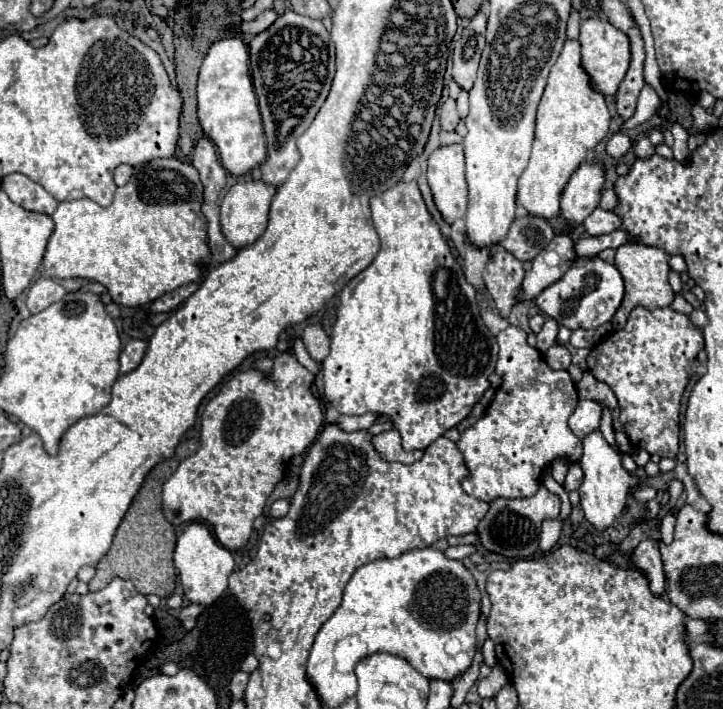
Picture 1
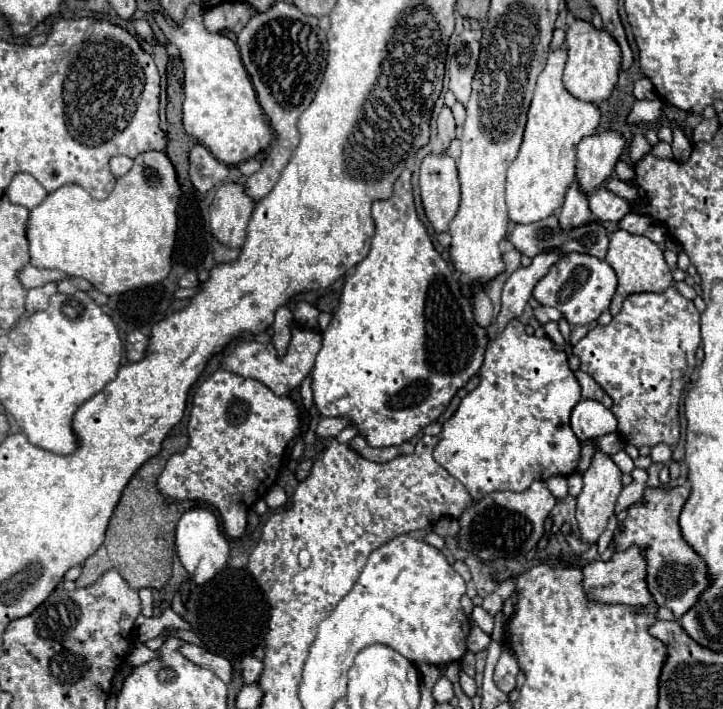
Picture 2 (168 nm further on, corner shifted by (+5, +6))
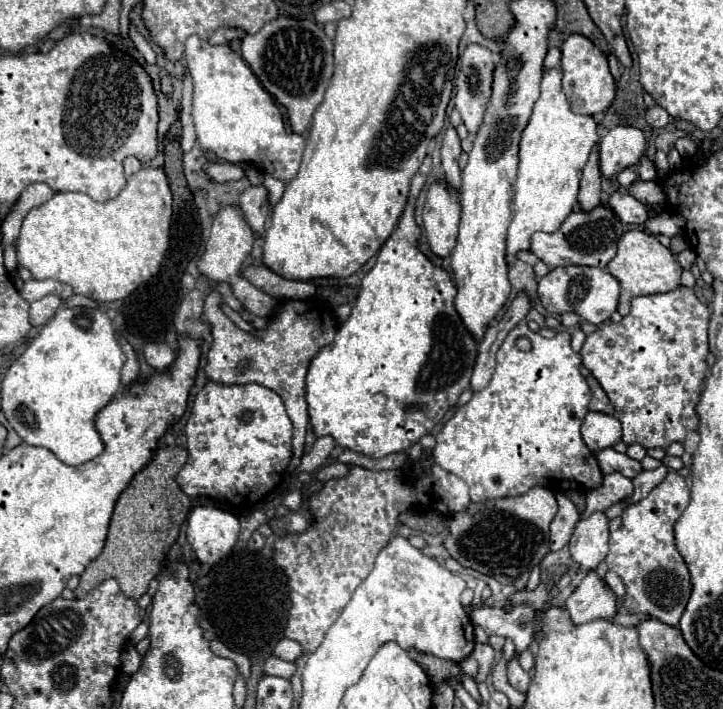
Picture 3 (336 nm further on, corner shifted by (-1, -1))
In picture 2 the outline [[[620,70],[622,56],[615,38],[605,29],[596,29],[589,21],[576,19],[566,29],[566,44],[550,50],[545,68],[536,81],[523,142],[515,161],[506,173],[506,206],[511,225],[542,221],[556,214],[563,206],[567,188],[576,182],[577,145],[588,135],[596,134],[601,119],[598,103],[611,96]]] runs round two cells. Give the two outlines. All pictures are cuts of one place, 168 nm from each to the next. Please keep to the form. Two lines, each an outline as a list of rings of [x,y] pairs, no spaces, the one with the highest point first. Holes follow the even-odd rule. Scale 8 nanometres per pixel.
[[[576,19],[566,29],[566,45],[568,52],[562,81],[567,91],[577,99],[595,104],[611,96],[622,70],[621,50],[611,33],[596,29],[589,21]]]
[[[560,45],[550,50],[543,71],[539,74],[528,111],[527,124],[519,153],[506,173],[506,206],[511,225],[536,223],[556,214],[563,206],[567,188],[576,182],[575,165],[577,145],[588,135],[594,135],[600,125],[601,111],[598,104],[583,101],[571,95],[562,81],[568,47]]]

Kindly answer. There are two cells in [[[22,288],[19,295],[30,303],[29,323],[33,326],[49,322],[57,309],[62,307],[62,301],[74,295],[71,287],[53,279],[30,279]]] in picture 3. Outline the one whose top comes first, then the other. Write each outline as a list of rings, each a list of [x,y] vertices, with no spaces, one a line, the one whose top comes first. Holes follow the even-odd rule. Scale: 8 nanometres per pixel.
[[[30,279],[28,282],[24,283],[23,289],[19,291],[19,295],[22,296],[26,302],[35,302],[40,300],[44,296],[49,294],[56,294],[62,301],[67,298],[71,298],[74,292],[71,287],[63,282],[58,282],[57,280],[47,279],[47,280],[34,280]]]
[[[49,294],[40,300],[30,302],[29,323],[33,326],[43,326],[60,307],[62,307],[62,300],[56,294]]]

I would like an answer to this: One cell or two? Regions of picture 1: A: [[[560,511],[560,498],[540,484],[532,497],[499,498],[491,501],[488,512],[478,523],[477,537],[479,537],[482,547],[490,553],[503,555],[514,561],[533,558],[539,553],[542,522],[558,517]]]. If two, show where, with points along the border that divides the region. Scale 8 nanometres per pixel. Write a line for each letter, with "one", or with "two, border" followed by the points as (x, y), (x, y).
A: one

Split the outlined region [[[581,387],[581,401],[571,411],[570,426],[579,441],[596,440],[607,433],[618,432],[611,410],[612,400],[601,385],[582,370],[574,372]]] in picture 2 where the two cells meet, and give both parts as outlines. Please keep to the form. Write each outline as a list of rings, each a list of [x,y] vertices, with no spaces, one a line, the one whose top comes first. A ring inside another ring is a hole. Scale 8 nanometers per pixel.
[[[582,370],[575,371],[574,375],[581,387],[582,399],[594,399],[595,401],[599,401],[602,405],[605,405],[607,409],[611,410],[611,397],[605,393],[604,389],[601,388],[601,385],[599,385],[595,379]]]
[[[581,399],[575,404],[571,411],[570,426],[577,439],[582,442],[618,432],[613,412],[594,399]]]

